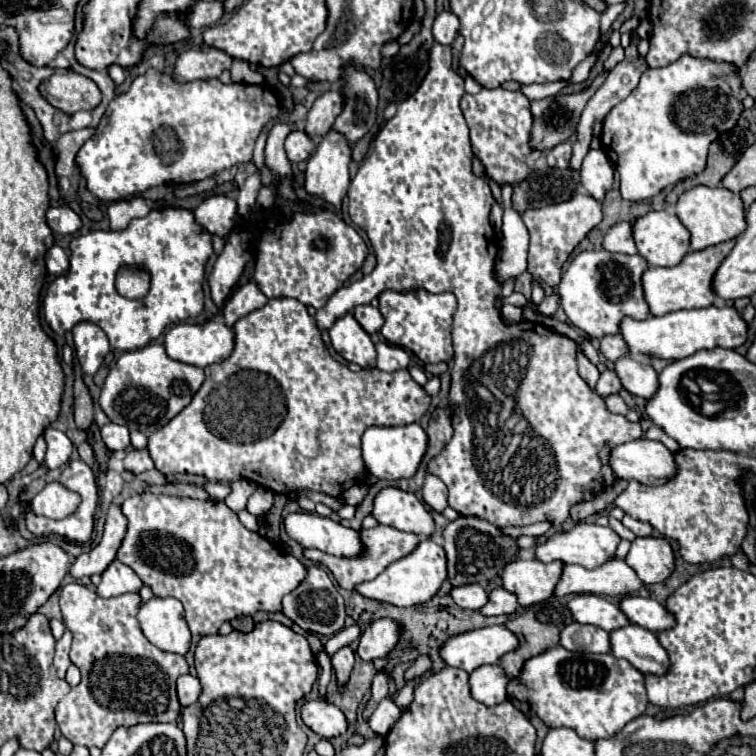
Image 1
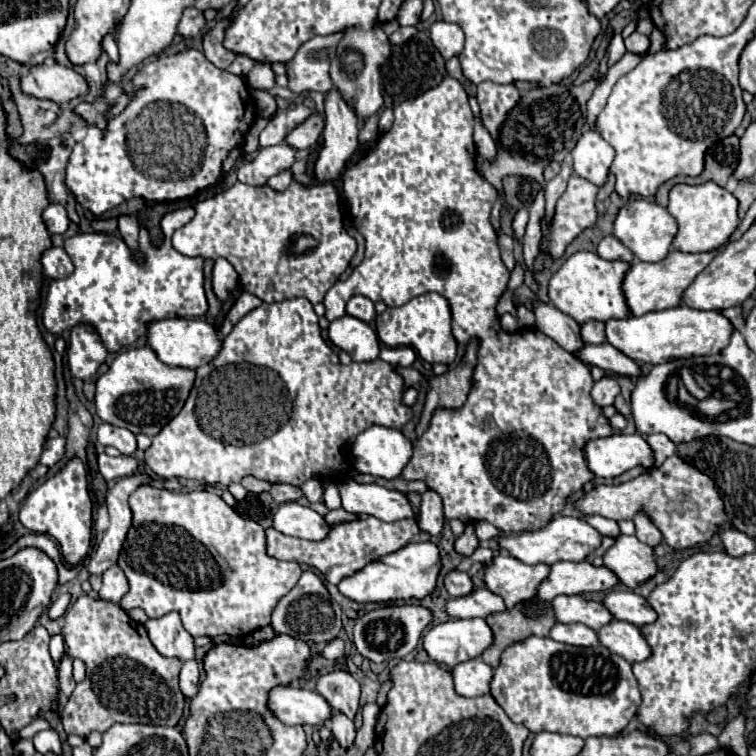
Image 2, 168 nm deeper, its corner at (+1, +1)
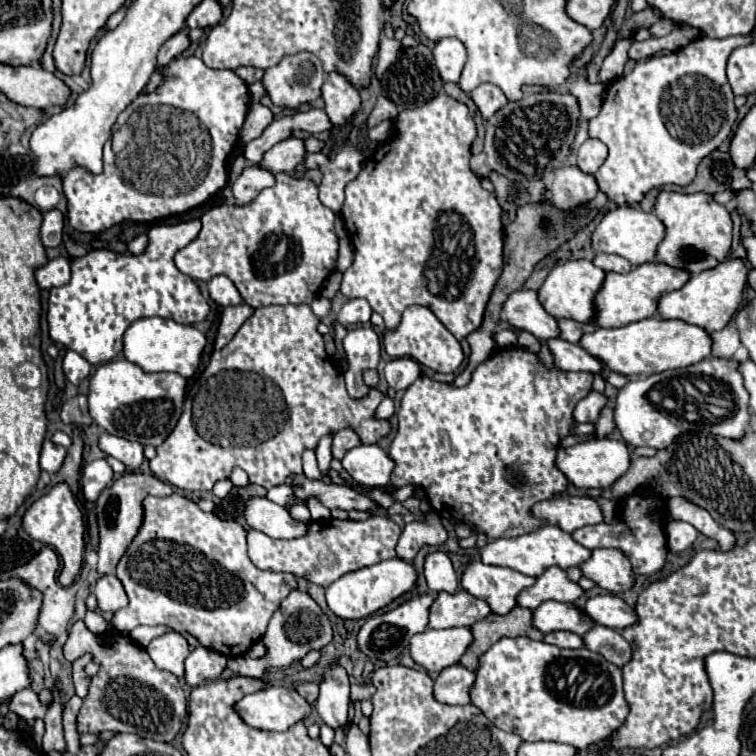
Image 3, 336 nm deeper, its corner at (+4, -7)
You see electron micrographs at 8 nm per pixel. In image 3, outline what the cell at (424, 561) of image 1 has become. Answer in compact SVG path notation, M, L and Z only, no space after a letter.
M390 558L382 560L378 564L348 572L346 576L338 578L334 584L326 588L326 600L330 610L344 618L344 620L358 620L374 614L376 610L388 606L392 600L396 600L400 594L406 594L416 588L418 582L418 572L412 562L402 560L402 558Z

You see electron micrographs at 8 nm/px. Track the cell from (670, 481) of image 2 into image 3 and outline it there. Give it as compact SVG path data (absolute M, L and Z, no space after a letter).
M556 496L552 500L544 500L532 508L532 512L546 520L548 524L560 526L566 532L574 532L582 526L600 524L604 514L602 506L596 498L590 496Z

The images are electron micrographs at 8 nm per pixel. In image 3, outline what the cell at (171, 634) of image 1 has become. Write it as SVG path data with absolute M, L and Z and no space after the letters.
M170 630L162 636L156 636L146 646L146 652L150 654L152 662L160 670L168 670L168 672L176 674L178 678L184 676L184 660L190 654L190 648L188 648L188 642L182 634Z

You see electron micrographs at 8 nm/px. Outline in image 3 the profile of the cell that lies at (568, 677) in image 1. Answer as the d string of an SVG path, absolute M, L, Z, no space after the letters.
M502 638L486 654L482 654L470 698L472 704L478 706L500 730L518 734L526 742L554 740L570 744L578 750L586 750L610 738L624 724L630 710L622 690L622 670L618 666L588 648L562 650L530 638Z

